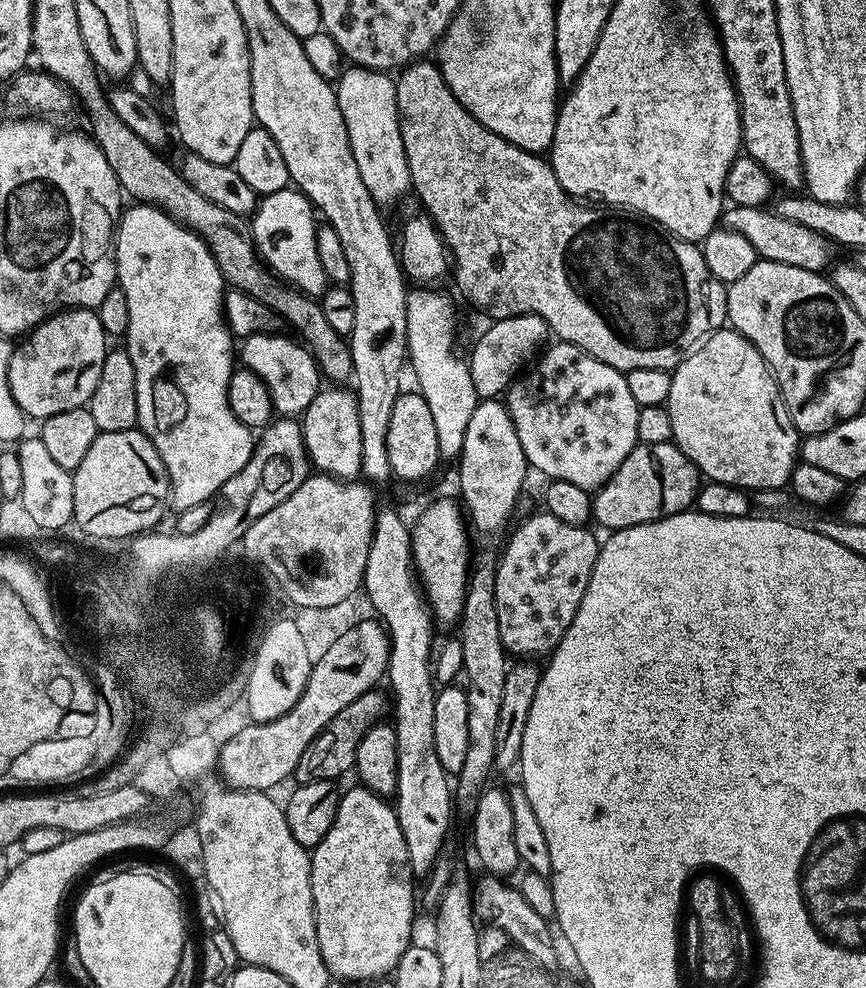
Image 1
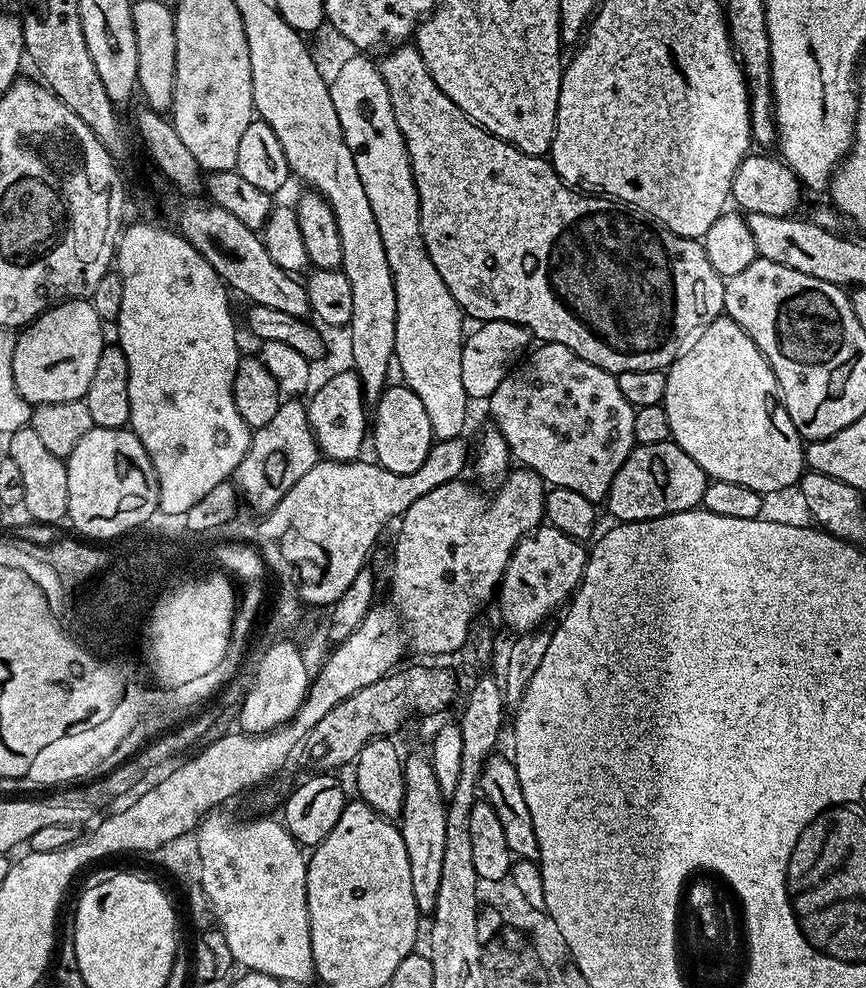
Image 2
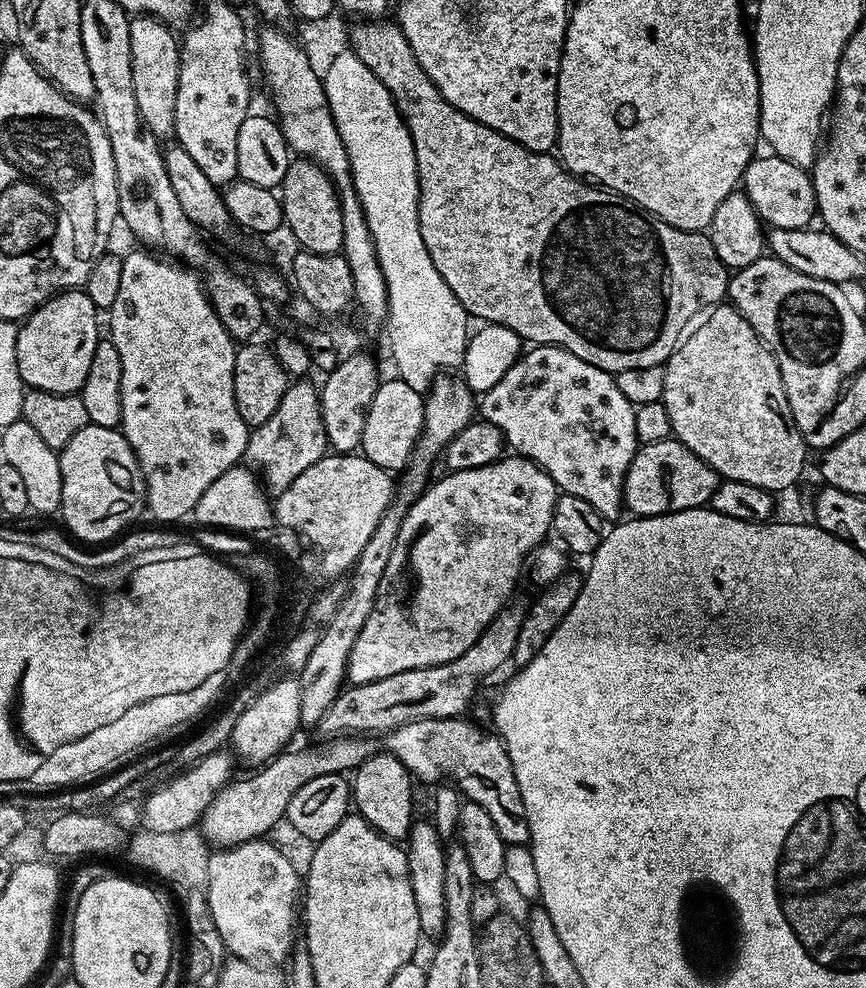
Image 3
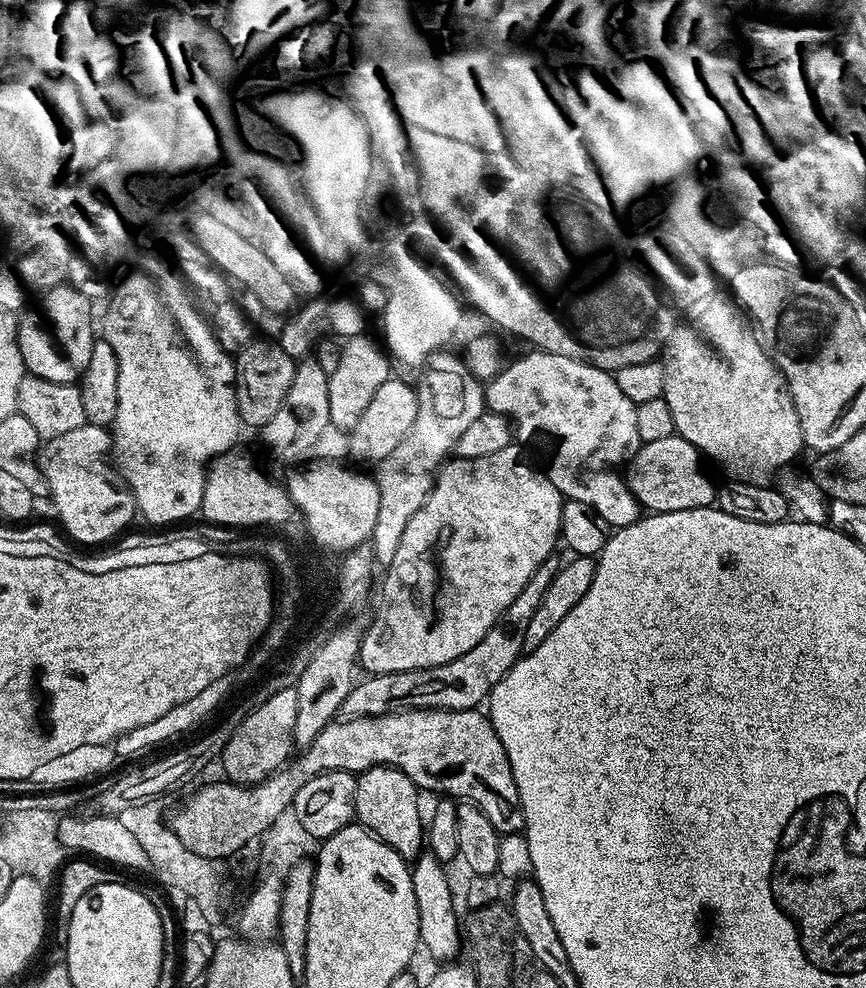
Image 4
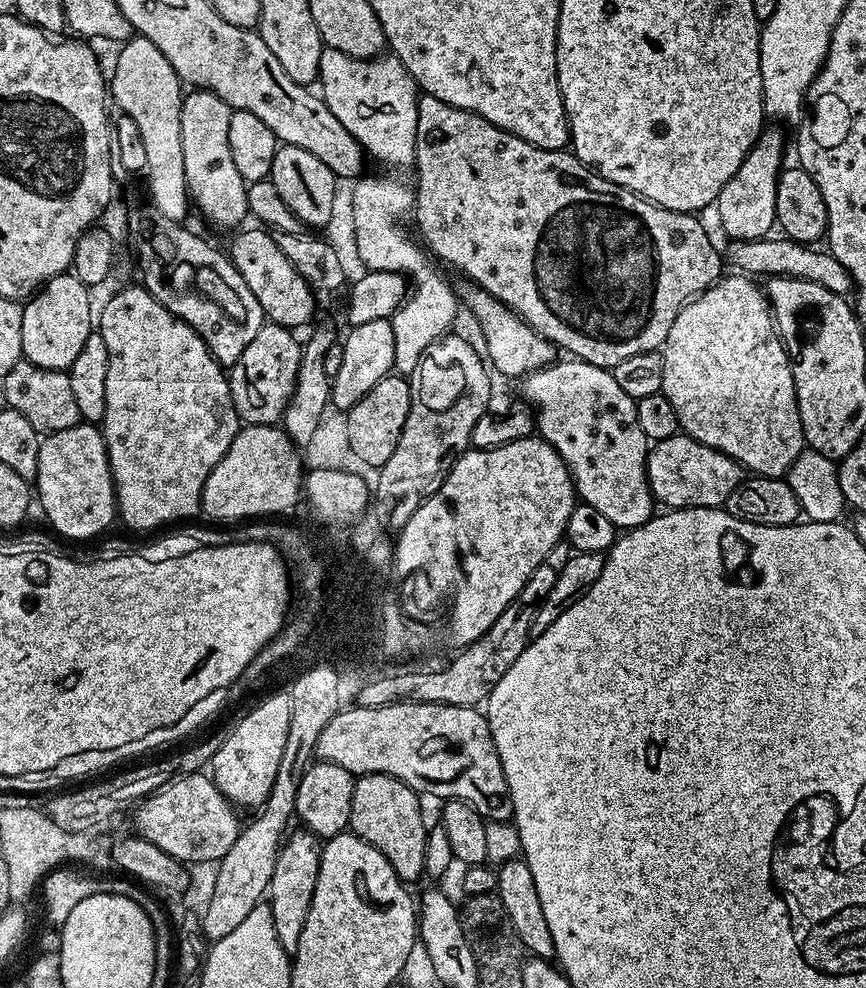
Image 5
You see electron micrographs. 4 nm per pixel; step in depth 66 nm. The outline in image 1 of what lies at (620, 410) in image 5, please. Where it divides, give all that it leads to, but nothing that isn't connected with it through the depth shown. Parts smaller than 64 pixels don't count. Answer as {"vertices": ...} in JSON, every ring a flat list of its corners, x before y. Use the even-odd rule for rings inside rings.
{"vertices":[[556,342,553,345,553,348,545,347,539,359,523,374,516,376,507,391,503,393,502,403,508,410,510,422,514,424,514,431,518,434,518,442,522,444,522,454,526,454,526,458,528,459,529,469,536,471,537,468,544,475,544,478,548,480,574,482,574,486,582,486,589,490,595,490,601,488,609,480,614,474,614,470,618,470,618,466,622,466,622,462,626,462,630,450,636,448,638,443,638,414,641,408,634,402,630,389,626,386,625,373,619,372,614,366,606,366,606,362,598,362,598,358,586,354,586,350,582,350,573,344]]}

